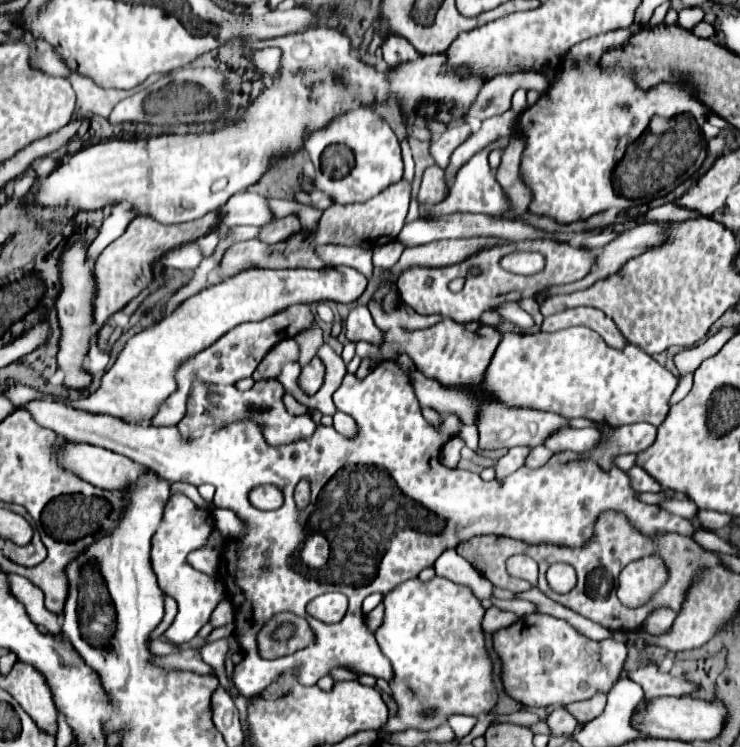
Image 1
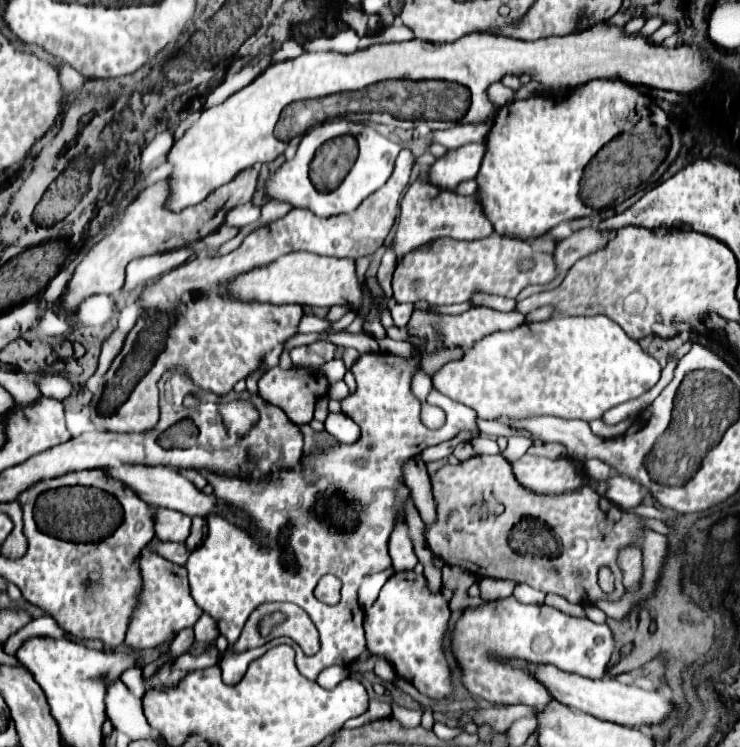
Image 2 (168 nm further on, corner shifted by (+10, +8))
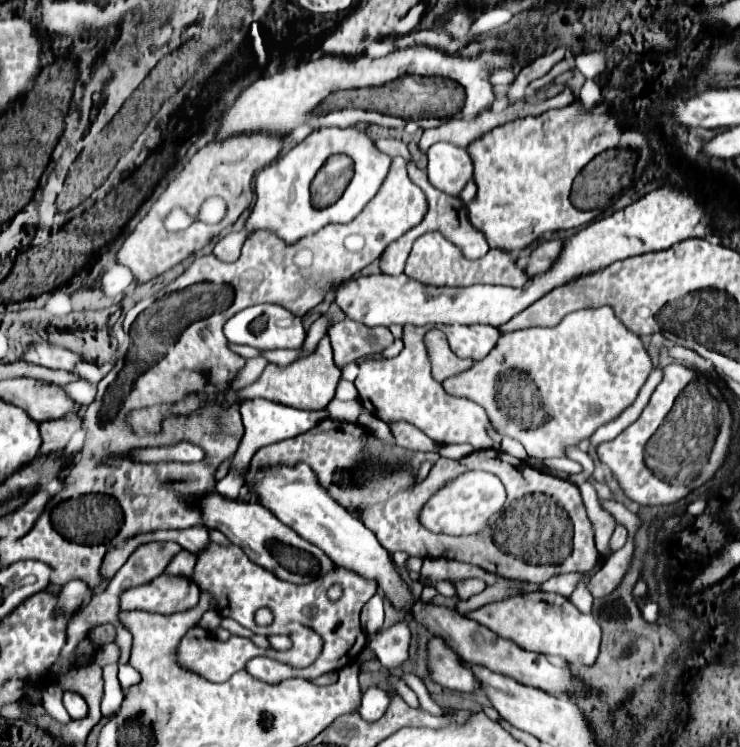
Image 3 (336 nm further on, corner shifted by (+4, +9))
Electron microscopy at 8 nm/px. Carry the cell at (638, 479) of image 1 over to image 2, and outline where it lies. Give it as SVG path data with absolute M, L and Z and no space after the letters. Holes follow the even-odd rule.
M598 458L586 460L586 462L584 462L584 468L586 468L588 476L592 476L594 480L608 480L608 478L612 476L612 472L614 472L610 464L606 464L606 462L598 460Z

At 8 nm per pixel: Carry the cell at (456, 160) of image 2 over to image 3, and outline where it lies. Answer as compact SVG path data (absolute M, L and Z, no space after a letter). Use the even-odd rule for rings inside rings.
M436 143L428 149L428 179L440 191L458 197L462 187L472 179L472 159L468 151L450 143Z

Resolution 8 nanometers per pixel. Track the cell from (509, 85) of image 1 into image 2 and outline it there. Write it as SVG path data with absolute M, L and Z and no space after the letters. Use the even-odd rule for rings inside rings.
M494 82L488 86L488 98L494 104L494 108L502 108L504 104L510 104L514 100L514 92L502 82Z

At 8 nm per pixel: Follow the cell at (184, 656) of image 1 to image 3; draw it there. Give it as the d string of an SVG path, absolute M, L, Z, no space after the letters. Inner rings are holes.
M64 691L62 703L64 703L64 707L66 707L66 711L68 711L68 715L72 719L84 719L88 715L86 701L78 693L74 693L74 691Z

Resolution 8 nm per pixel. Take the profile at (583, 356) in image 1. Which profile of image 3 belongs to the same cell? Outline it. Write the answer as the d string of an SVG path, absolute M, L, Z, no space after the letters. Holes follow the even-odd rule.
M598 307L598 309L582 309L566 315L556 327L544 329L544 327L530 327L530 329L520 329L514 333L506 333L498 339L496 347L480 361L476 361L468 371L454 375L444 381L446 391L454 395L468 395L468 399L476 401L480 407L486 409L488 419L492 427L500 429L504 435L520 441L530 457L566 457L568 447L578 447L580 443L588 441L594 431L610 421L614 421L626 407L630 407L646 383L650 371L654 369L642 341L638 335L628 331L622 321L614 315L610 307ZM508 371L522 371L526 373L538 387L538 397L546 409L546 423L538 429L506 429L510 427L508 415L498 409L496 405L496 391L498 391L498 381L504 373Z

